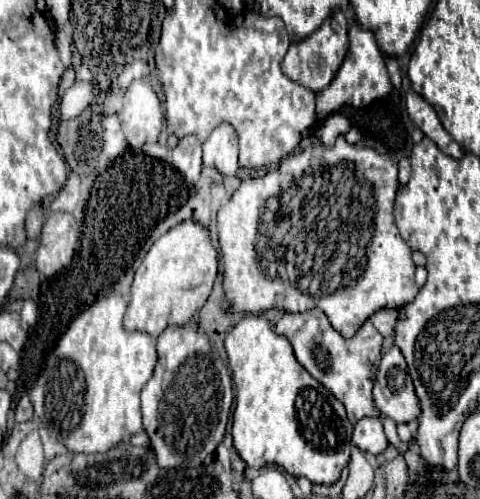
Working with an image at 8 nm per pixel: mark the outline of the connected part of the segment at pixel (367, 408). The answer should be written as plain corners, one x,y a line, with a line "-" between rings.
312,308
302,314
286,312
276,322
274,330
276,334
282,334
290,340
296,360
344,404
348,420
352,424
364,416
378,416
378,410
372,402
372,384
374,384
372,366
380,358
382,336
370,322
364,322
364,326
360,326
356,336
346,340
330,326
322,310

